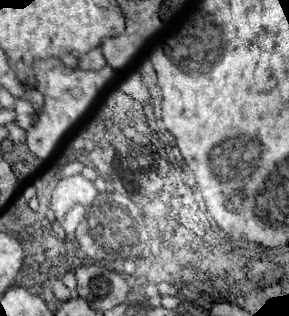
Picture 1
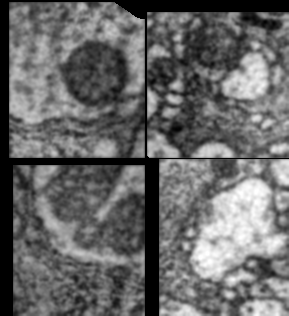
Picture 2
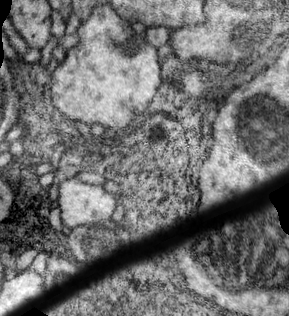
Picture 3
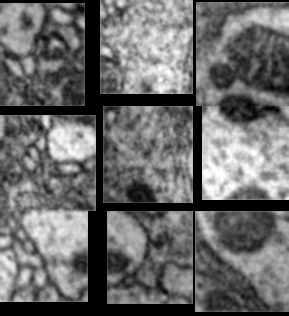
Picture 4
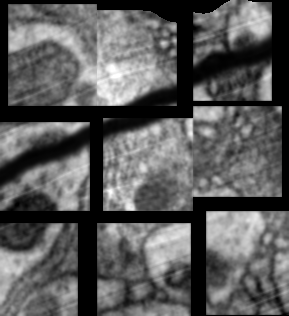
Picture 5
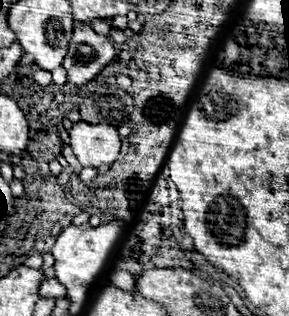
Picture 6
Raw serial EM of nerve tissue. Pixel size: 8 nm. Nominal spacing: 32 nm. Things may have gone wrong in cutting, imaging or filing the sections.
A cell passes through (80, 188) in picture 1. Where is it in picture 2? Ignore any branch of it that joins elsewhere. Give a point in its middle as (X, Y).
(250, 81)

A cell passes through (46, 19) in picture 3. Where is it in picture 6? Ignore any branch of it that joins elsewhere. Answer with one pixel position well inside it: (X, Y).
(14, 296)

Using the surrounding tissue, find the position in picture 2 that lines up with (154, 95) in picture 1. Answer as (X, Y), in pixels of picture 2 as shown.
(54, 126)

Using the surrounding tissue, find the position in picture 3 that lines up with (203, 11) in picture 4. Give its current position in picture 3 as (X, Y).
(162, 286)

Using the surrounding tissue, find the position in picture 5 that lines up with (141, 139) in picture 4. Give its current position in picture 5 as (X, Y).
(149, 137)

